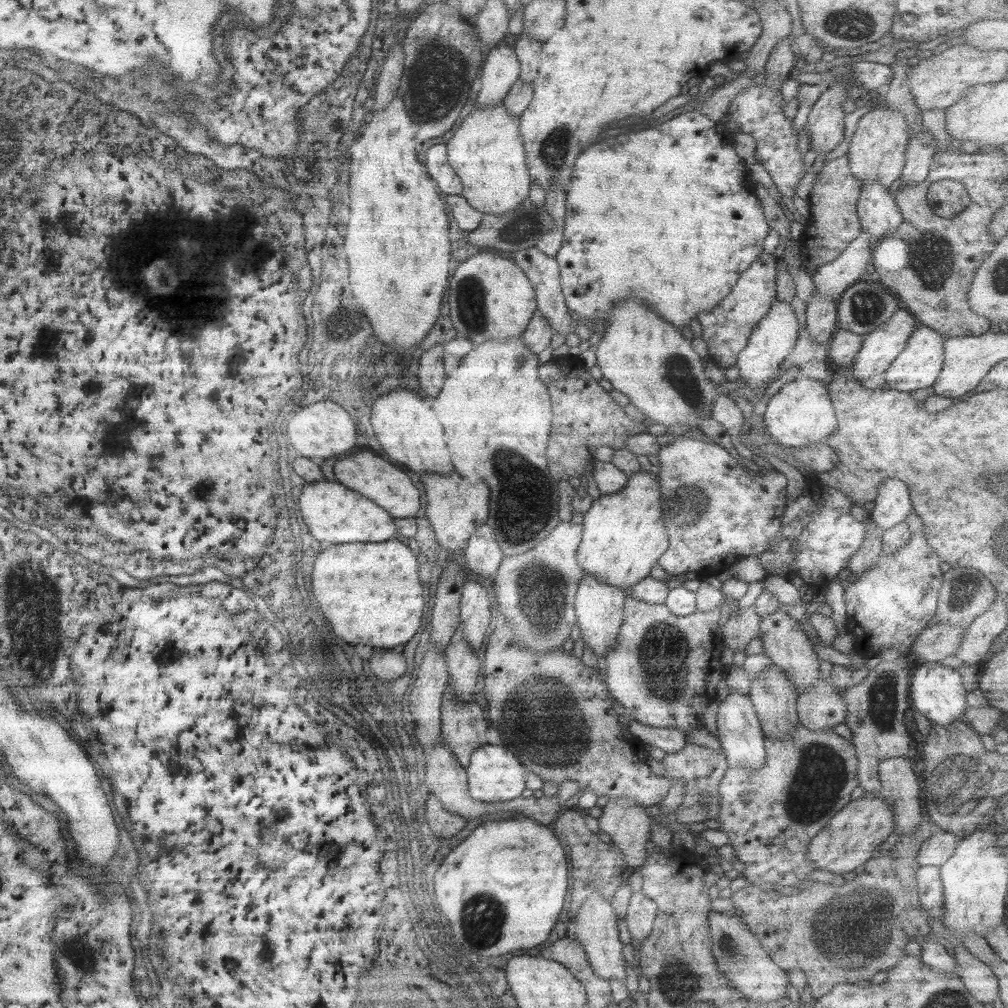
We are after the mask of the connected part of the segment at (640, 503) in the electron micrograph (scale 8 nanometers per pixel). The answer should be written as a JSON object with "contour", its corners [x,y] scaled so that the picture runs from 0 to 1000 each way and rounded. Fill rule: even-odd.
{"contour":[[[633,466],[622,472],[622,479],[612,489],[595,491],[578,509],[576,532],[570,555],[578,569],[622,587],[634,575],[644,571],[646,563],[663,541],[658,523],[656,490],[650,466]]]}

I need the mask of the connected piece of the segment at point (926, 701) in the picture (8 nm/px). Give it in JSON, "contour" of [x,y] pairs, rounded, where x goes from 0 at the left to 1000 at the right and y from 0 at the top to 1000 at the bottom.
{"contour":[[[933,657],[914,658],[903,670],[901,694],[910,708],[915,708],[932,720],[941,720],[945,714],[952,714],[959,700],[957,689],[960,688],[953,679],[950,663],[936,661]]]}

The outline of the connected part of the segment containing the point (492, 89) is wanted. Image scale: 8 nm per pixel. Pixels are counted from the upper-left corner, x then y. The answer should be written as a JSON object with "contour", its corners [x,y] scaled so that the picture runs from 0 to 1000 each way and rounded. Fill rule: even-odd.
{"contour":[[[491,45],[480,52],[477,63],[477,86],[470,107],[498,102],[499,96],[514,78],[515,63],[510,50],[502,45]]]}

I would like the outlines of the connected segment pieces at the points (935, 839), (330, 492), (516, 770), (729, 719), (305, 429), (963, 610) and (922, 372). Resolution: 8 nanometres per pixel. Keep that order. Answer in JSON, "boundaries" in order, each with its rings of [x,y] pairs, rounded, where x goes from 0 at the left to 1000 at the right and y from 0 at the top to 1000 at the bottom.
{"boundaries":[[[[934,824],[925,827],[910,841],[908,855],[912,860],[928,859],[934,860],[949,838],[950,832],[945,826]]],[[[313,478],[309,482],[303,482],[297,490],[295,504],[307,524],[307,530],[318,538],[318,544],[340,538],[379,539],[393,528],[391,514],[376,501],[332,478]]],[[[482,737],[467,745],[465,758],[460,762],[463,786],[469,794],[481,797],[496,797],[516,790],[520,782],[522,762],[503,743]]],[[[723,684],[723,688],[713,695],[710,702],[711,734],[716,743],[717,751],[721,757],[721,763],[733,761],[735,763],[751,763],[759,755],[759,740],[757,740],[757,727],[747,706],[744,692],[733,688],[729,684]]],[[[313,399],[313,401],[299,405],[297,409],[291,411],[291,415],[287,415],[283,423],[283,431],[285,431],[285,437],[289,438],[289,444],[293,444],[297,452],[309,454],[311,460],[318,460],[322,454],[338,450],[350,442],[352,423],[346,411],[340,405],[336,405],[334,401]]],[[[943,563],[935,569],[927,613],[930,613],[932,618],[957,624],[968,611],[971,611],[971,608],[983,602],[985,593],[988,593],[985,580],[971,567],[962,563]]],[[[910,322],[898,339],[898,345],[884,358],[882,364],[874,372],[879,386],[889,389],[903,390],[906,387],[924,384],[936,362],[936,334],[924,325]]]]}

